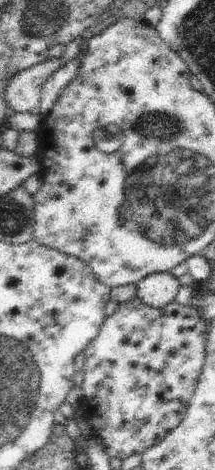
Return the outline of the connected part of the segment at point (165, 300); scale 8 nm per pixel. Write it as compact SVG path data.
M171 272L153 273L137 286L143 302L157 308L165 308L176 301L183 287L180 279Z

